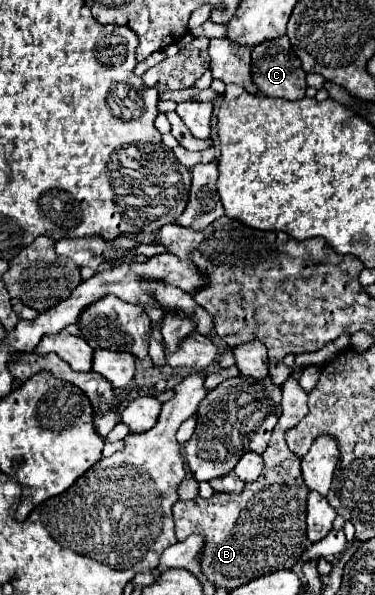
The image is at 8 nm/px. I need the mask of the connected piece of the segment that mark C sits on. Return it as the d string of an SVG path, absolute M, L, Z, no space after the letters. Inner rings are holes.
M278 36L276 40L264 40L252 48L252 82L264 96L276 96L286 100L300 100L306 92L306 74L300 66L298 56L292 52L288 36Z

